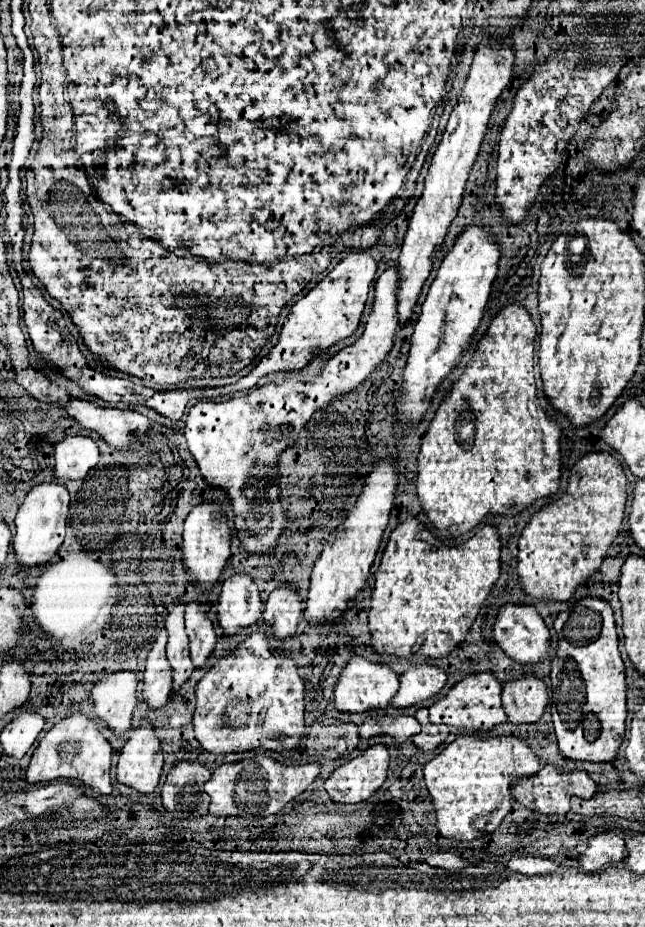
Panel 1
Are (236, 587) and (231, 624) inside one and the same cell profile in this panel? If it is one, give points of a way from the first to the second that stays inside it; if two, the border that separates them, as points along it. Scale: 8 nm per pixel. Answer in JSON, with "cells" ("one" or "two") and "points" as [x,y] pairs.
{"cells":"one","points":[[235,621]]}

